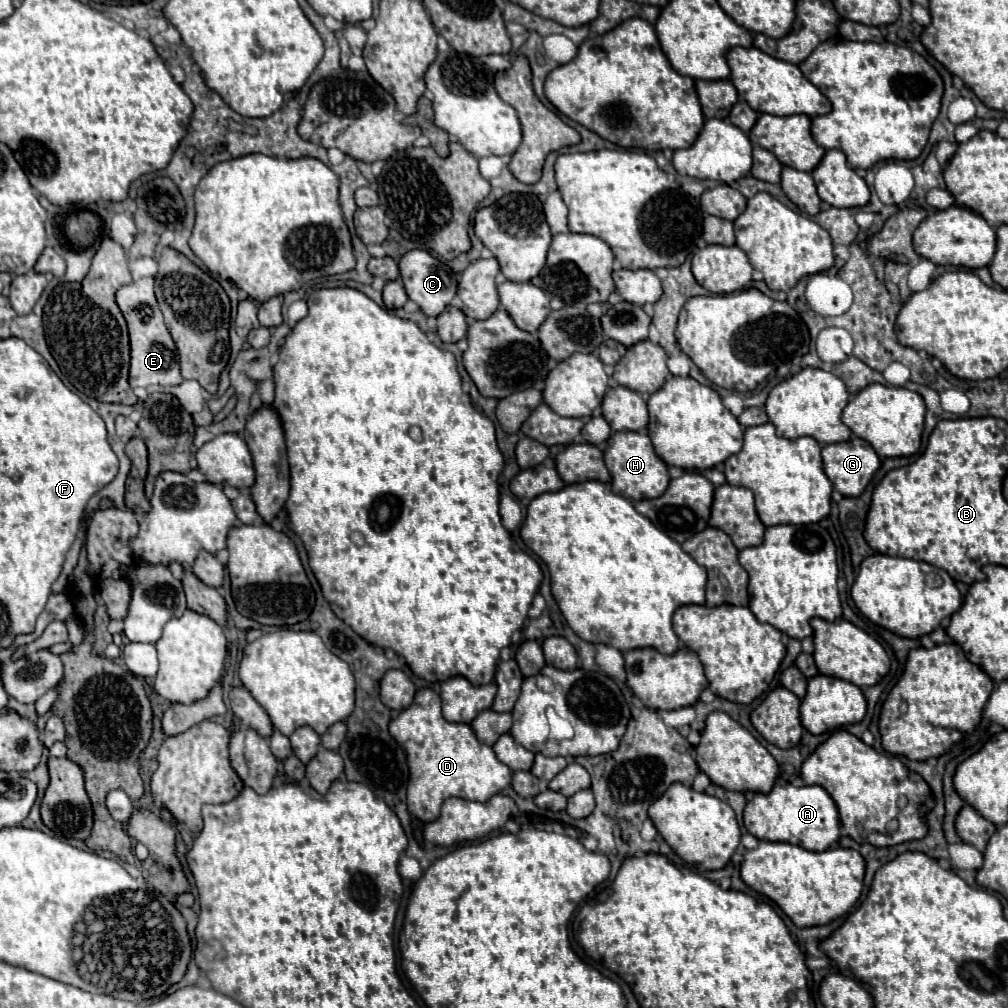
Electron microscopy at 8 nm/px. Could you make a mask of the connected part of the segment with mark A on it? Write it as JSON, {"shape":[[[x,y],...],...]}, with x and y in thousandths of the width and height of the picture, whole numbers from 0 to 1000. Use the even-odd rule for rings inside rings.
{"shape":[[[770,778],[762,788],[748,788],[738,802],[738,819],[752,833],[782,835],[800,843],[815,845],[831,835],[833,813],[827,794],[813,780],[774,780]]]}

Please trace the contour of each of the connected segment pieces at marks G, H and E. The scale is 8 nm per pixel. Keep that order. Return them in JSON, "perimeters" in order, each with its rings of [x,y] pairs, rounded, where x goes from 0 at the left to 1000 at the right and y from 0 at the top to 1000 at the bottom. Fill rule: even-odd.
{"perimeters":[[[[845,433],[839,438],[815,442],[815,466],[835,492],[853,492],[871,464],[873,464],[873,454],[869,452],[867,444],[859,437],[853,437],[849,433]]],[[[609,429],[601,438],[599,458],[607,472],[607,486],[623,496],[633,498],[639,494],[651,494],[663,484],[663,462],[651,452],[645,435],[639,429]]],[[[141,276],[119,284],[115,290],[115,302],[119,304],[129,331],[129,383],[173,383],[181,379],[179,363],[177,363],[177,347],[175,341],[163,323],[161,310],[157,306],[153,294],[153,276]]]]}

